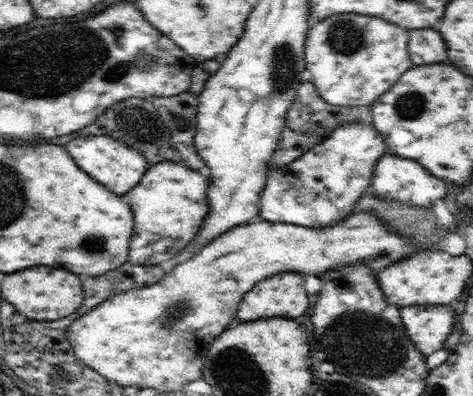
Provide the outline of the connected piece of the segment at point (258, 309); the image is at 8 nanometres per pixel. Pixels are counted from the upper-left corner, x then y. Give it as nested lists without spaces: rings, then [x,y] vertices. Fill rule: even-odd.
[[[297,272],[273,274],[257,282],[250,292],[244,294],[242,302],[238,305],[238,316],[230,322],[228,327],[235,327],[242,322],[250,322],[272,317],[295,319],[301,317],[309,307],[308,293],[304,289],[304,275]]]

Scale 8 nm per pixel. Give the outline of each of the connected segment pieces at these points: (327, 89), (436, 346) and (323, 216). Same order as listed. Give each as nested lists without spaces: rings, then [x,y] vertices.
[[[334,14],[322,22],[314,22],[305,42],[306,68],[312,72],[312,82],[320,96],[334,106],[370,106],[380,94],[388,92],[394,82],[412,66],[408,58],[408,30],[394,26],[382,18],[356,14]]]
[[[408,306],[401,308],[401,319],[414,346],[427,357],[432,352],[444,348],[444,341],[454,328],[454,308],[452,306]]]
[[[358,121],[337,126],[324,141],[315,144],[286,168],[268,171],[258,215],[268,222],[313,229],[340,222],[356,210],[357,201],[367,194],[376,163],[386,150],[382,134],[372,123]]]

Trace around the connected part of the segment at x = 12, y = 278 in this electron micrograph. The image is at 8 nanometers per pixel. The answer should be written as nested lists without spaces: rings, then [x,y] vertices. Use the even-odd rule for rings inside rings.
[[[46,265],[18,270],[14,273],[4,273],[2,280],[1,296],[14,304],[20,314],[24,314],[30,320],[58,320],[72,314],[84,301],[84,289],[78,274],[60,270],[60,268],[48,268]],[[16,282],[16,292],[14,292]]]

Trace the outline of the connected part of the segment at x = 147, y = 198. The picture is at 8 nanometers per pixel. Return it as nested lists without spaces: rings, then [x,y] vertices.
[[[160,162],[148,167],[142,182],[125,195],[133,210],[133,234],[129,242],[129,263],[159,265],[181,254],[198,235],[209,211],[206,193],[210,179],[200,172],[174,162]]]

